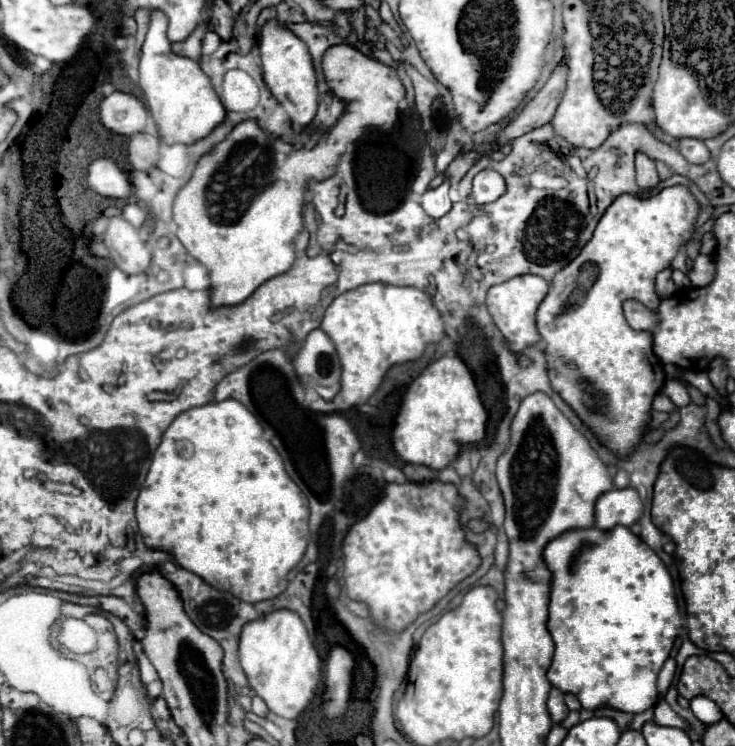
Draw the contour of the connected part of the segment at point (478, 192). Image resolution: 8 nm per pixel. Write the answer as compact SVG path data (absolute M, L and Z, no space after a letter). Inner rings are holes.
M487 168L483 172L479 172L473 178L473 190L471 190L471 198L477 204L489 204L495 202L499 196L505 194L505 180L501 178L501 174L497 174L495 170Z

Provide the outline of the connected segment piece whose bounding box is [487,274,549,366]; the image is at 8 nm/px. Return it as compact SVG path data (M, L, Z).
M531 274L515 276L515 278L511 278L511 280L503 282L503 284L497 284L497 286L489 288L489 294L487 294L489 314L491 314L493 322L495 322L495 326L499 328L499 332L503 334L507 350L517 354L517 360L519 360L521 366L531 364L531 360L523 354L523 350L541 340L541 336L537 332L537 324L535 324L535 312L537 312L541 300L545 298L547 290L549 290L549 284L543 278L531 276Z

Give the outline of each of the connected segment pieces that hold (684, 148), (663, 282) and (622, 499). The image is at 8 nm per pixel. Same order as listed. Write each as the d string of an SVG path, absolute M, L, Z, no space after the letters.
M683 138L683 140L679 140L679 152L691 164L705 164L709 160L707 146L703 144L703 140L697 140L697 138Z
M665 268L663 272L659 272L657 274L657 282L655 282L655 286L657 286L657 294L659 294L659 298L669 298L669 296L673 296L675 294L675 284L673 284L673 280L671 280L671 268Z
M613 488L601 494L595 502L595 526L609 530L617 524L633 526L643 512L641 498L635 488Z

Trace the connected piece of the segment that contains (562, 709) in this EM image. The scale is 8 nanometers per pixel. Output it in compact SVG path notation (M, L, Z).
M552 688L547 701L547 709L551 714L553 724L559 724L567 716L567 706L564 702L564 694L556 688Z

